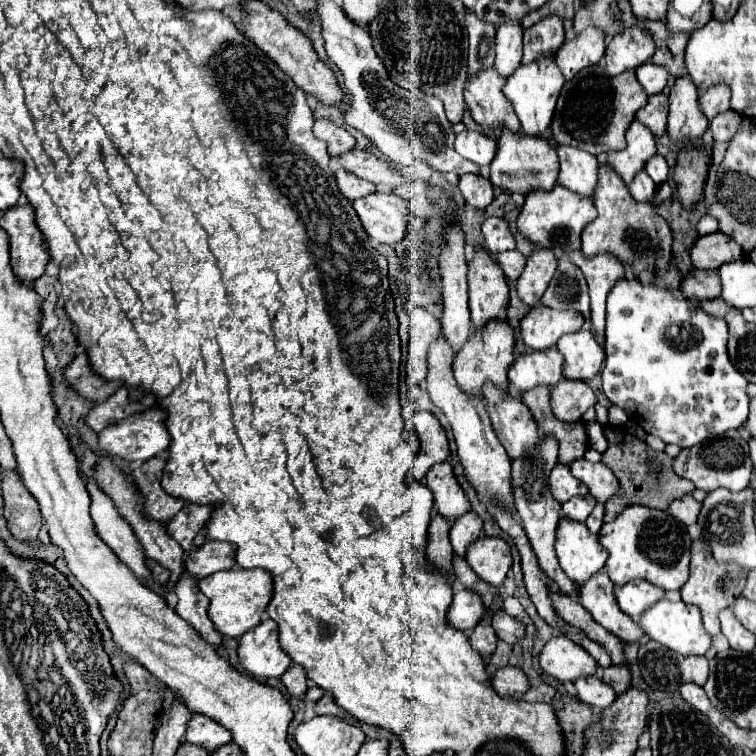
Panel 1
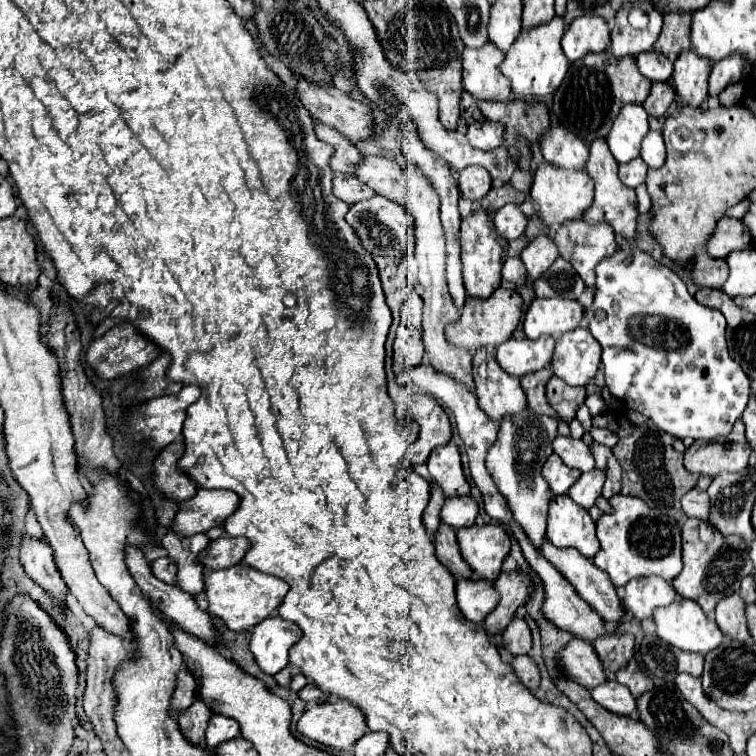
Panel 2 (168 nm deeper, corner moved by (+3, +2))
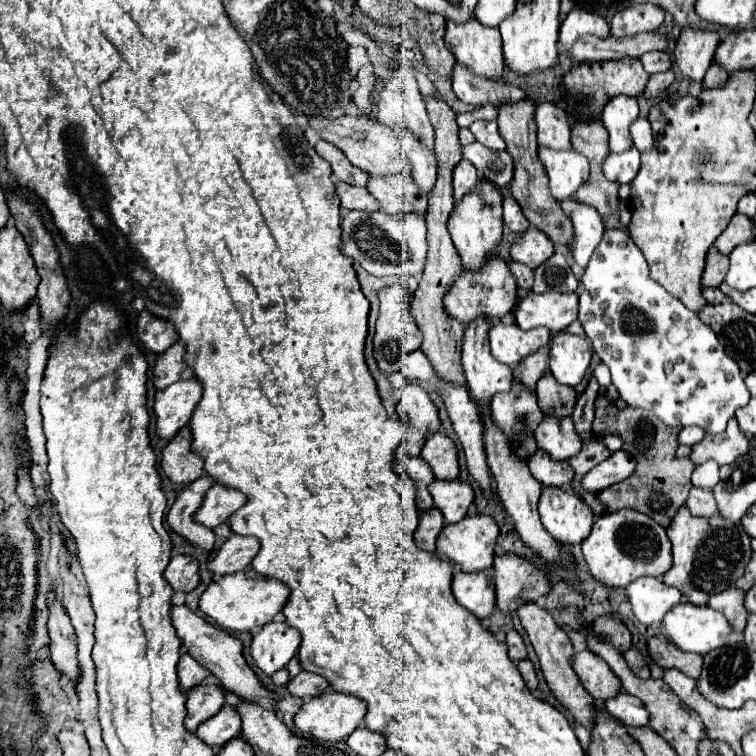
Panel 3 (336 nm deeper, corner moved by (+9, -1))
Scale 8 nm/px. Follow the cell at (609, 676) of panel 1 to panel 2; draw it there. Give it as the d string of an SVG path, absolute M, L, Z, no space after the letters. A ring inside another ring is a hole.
M606 633L606 637L598 637L598 641L592 643L596 653L600 655L604 669L616 673L622 665L626 665L634 655L634 635L618 635L618 633Z

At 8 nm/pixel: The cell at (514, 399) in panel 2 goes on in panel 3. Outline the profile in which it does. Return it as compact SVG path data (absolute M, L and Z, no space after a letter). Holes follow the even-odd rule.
M472 324L472 328L464 328L464 338L462 338L462 366L468 382L468 392L472 400L478 404L490 404L494 394L508 392L514 382L512 368L492 358L488 348L488 330L490 324Z

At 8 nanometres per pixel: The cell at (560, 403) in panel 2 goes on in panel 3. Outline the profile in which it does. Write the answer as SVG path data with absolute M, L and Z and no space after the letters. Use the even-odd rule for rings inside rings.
M546 374L540 378L536 396L538 396L538 406L544 412L544 416L554 416L558 420L570 416L576 404L574 388L558 384L552 374Z

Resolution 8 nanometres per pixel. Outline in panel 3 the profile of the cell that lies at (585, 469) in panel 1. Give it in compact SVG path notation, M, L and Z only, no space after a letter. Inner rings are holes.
M546 416L546 420L542 420L540 428L536 430L536 442L556 462L570 460L582 450L580 436L576 434L570 418L552 420Z

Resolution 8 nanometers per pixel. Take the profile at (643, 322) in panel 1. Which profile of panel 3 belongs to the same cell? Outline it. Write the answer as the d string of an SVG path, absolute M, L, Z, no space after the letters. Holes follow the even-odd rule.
M606 230L584 272L580 294L580 324L592 344L592 350L612 372L612 384L620 398L632 406L654 412L666 426L700 426L706 434L722 434L734 412L748 404L750 392L740 376L738 364L726 356L714 330L704 324L696 312L688 310L678 298L668 294L650 278L650 268L624 230Z

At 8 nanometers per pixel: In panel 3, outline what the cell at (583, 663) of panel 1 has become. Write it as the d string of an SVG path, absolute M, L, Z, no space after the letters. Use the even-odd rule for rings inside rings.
M592 650L576 652L570 664L578 674L582 686L594 696L594 700L602 702L620 692L620 680L616 680L616 674Z

